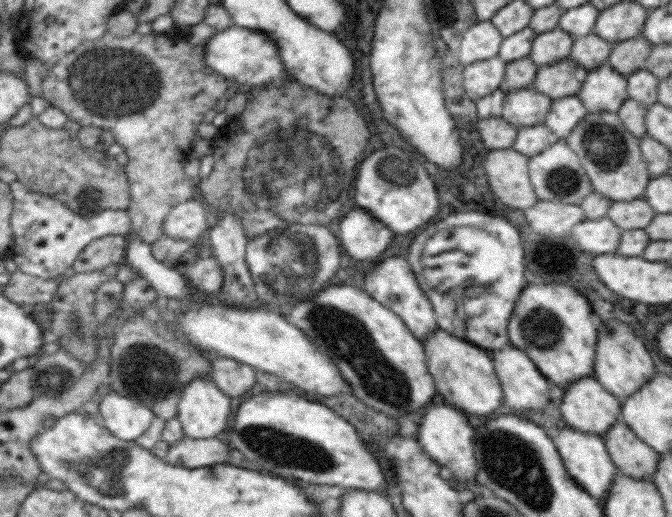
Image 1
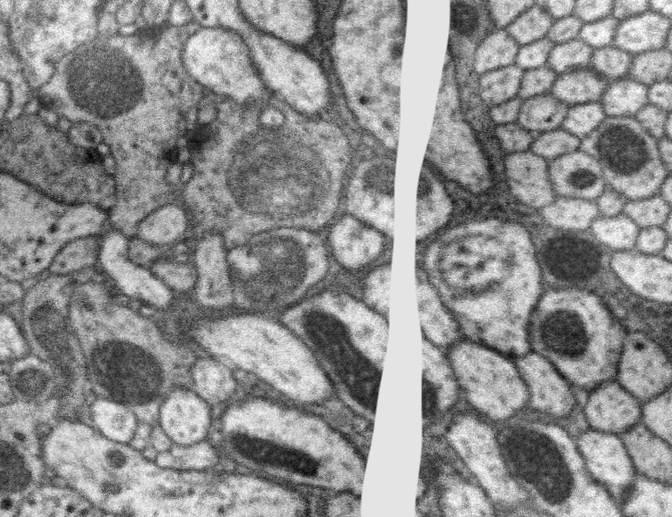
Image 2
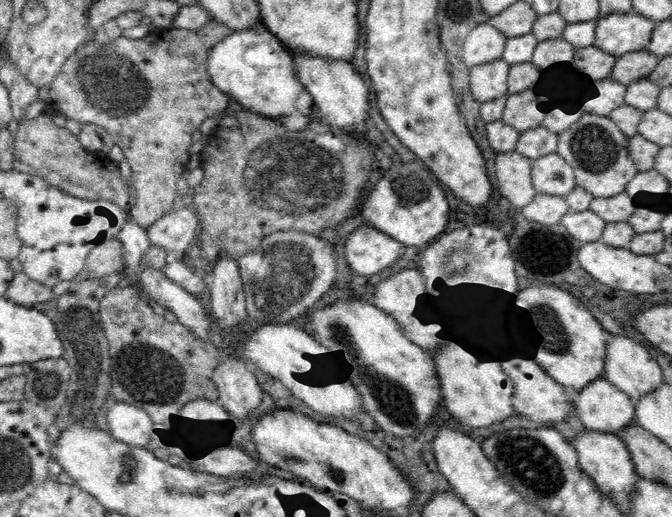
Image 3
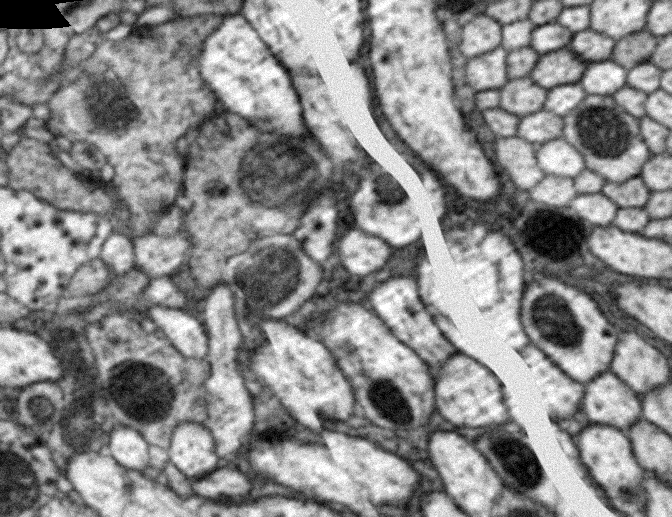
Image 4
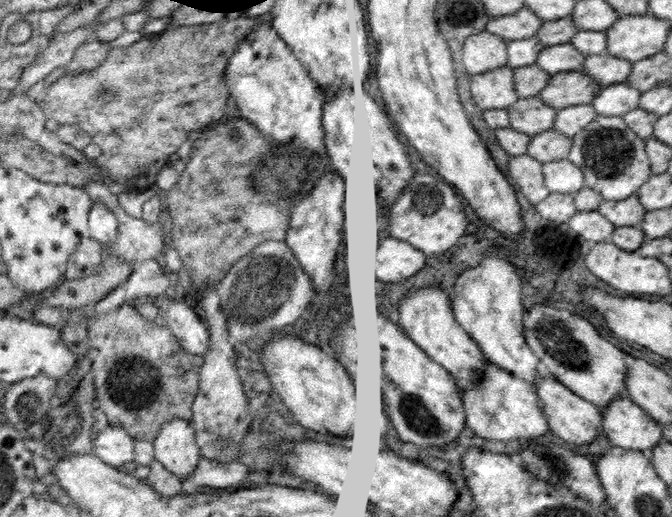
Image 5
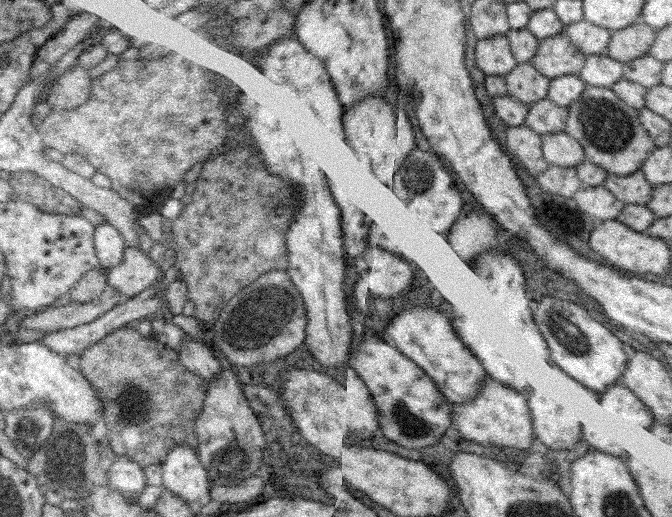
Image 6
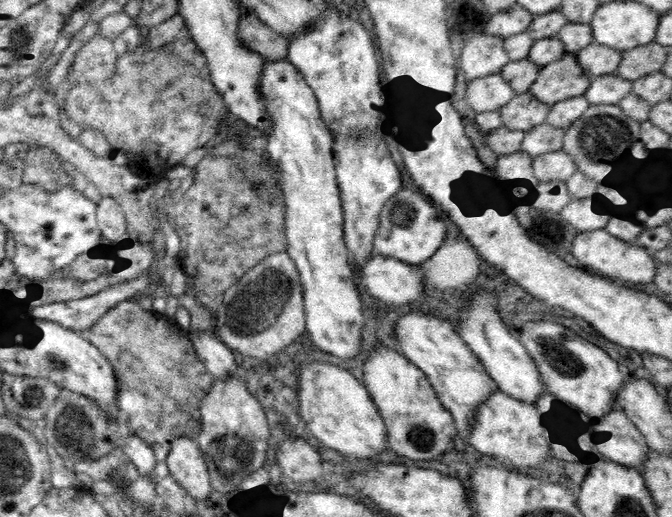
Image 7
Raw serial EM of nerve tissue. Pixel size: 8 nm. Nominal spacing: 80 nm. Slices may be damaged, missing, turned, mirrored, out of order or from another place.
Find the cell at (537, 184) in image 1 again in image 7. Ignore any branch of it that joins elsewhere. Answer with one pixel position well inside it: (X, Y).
(558, 166)

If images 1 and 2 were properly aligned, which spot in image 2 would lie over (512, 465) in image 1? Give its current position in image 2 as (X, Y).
(532, 459)

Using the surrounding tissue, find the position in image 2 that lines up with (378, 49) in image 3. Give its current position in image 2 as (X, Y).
(345, 55)

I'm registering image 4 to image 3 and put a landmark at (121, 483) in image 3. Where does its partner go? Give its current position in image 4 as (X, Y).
(121, 502)

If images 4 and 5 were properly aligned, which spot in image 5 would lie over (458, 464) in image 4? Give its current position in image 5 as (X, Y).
(487, 473)

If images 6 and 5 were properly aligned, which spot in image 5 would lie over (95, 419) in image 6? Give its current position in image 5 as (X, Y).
(93, 397)

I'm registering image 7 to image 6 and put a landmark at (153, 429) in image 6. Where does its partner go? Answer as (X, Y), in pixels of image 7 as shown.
(159, 404)

